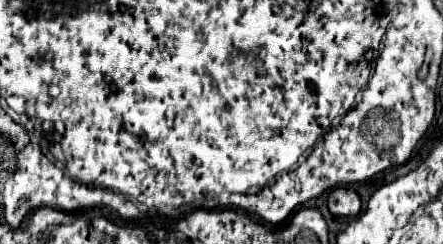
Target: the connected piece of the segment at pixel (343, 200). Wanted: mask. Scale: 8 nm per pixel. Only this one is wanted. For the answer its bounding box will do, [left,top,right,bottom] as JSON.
[328,188,360,216]

